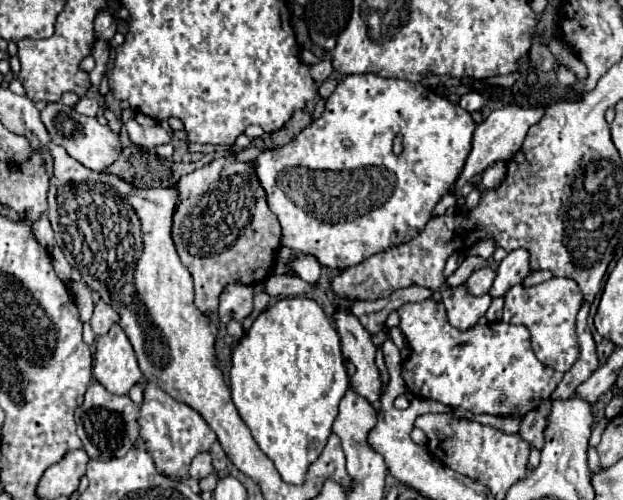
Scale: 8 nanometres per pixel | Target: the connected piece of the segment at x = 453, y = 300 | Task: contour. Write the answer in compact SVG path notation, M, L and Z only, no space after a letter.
M460 285L456 289L444 287L440 291L440 301L446 307L448 321L456 329L472 329L472 325L478 323L478 319L486 313L490 305L490 295L472 297L466 293L466 287Z

